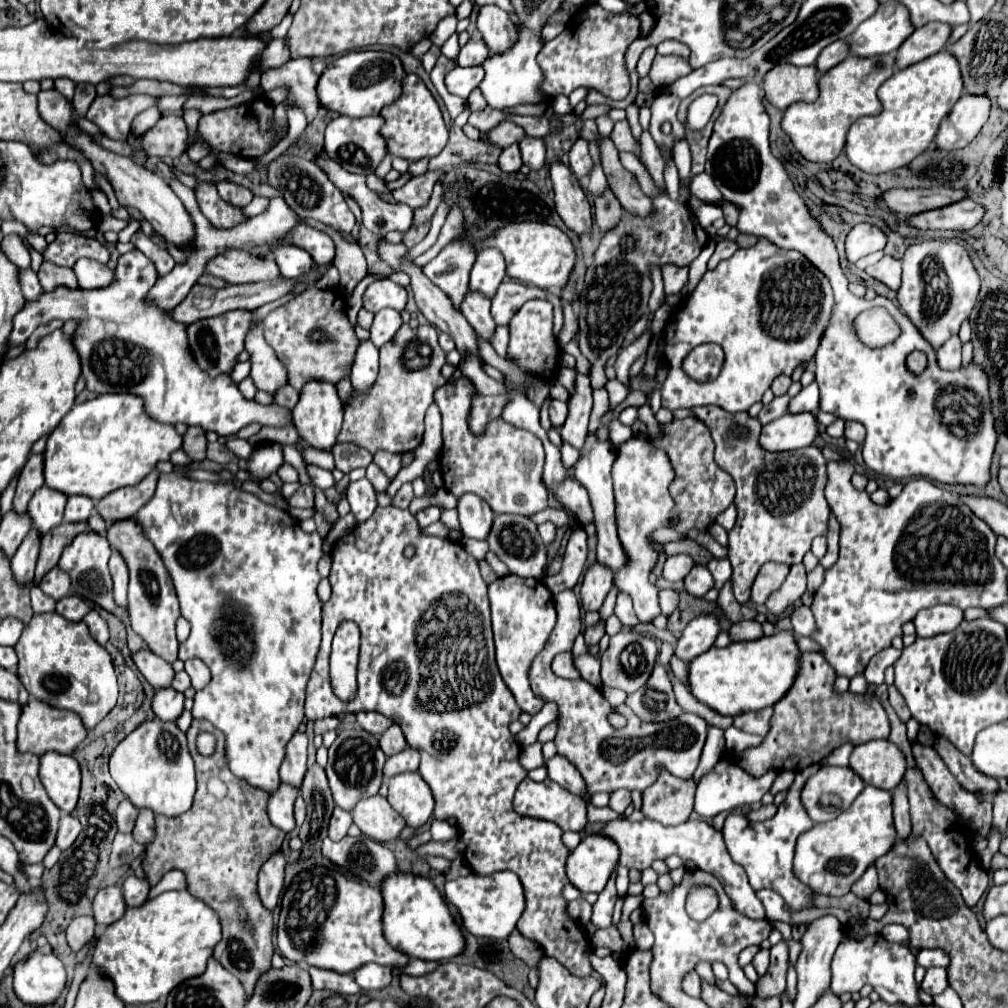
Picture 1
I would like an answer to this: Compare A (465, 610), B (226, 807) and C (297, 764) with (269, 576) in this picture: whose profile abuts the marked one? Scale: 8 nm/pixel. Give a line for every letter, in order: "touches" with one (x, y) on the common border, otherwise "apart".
A: touches (315, 659)
B: touches (226, 758)
C: touches (284, 756)

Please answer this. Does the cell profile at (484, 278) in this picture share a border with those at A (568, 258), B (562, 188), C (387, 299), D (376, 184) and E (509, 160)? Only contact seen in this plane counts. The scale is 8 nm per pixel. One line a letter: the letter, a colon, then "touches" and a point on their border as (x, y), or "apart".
A: touches (501, 254)
B: apart
C: apart
D: apart
E: apart

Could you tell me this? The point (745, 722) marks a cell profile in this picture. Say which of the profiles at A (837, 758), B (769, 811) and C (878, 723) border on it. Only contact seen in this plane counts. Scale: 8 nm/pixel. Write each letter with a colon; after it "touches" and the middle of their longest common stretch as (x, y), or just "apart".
A: apart
B: apart
C: touches (770, 720)

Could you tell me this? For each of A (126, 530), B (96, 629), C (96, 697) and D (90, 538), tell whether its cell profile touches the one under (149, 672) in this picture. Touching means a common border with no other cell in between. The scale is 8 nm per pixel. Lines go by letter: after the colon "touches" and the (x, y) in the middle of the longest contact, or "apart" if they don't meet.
A: touches (160, 656)
B: apart
C: apart
D: touches (140, 649)

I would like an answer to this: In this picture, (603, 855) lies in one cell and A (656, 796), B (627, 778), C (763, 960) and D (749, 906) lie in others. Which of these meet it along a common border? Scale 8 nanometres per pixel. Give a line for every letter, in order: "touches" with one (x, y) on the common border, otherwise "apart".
A: apart
B: apart
C: apart
D: touches (614, 843)

